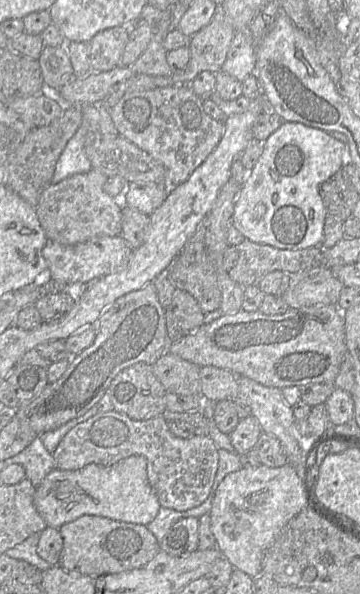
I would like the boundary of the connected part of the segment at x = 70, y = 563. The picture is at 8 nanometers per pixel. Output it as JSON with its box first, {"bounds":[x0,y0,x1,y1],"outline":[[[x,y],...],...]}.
{"bounds":[59,515,160,576],"outline":[[[83,515],[59,529],[63,548],[59,565],[69,571],[88,576],[117,574],[140,568],[160,551],[160,543],[145,525]]]}

